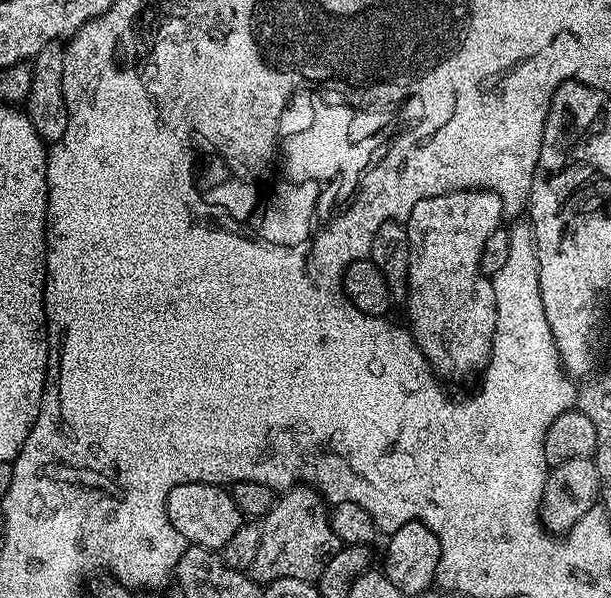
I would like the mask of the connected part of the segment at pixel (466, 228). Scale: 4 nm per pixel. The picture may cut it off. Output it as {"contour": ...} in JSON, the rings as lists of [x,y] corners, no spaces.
{"contour":[[[477,188],[474,190],[448,190],[438,196],[426,196],[426,200],[418,200],[418,204],[414,204],[410,216],[406,219],[406,229],[410,240],[410,264],[408,265],[408,288],[406,291],[409,322],[407,322],[407,325],[410,327],[410,333],[412,339],[416,342],[416,347],[424,353],[433,371],[445,379],[447,379],[446,377],[468,378],[471,374],[479,375],[488,367],[488,361],[492,355],[492,345],[494,344],[494,332],[496,331],[496,305],[494,304],[492,279],[481,272],[479,261],[482,257],[482,248],[486,240],[489,239],[490,234],[495,229],[502,226],[505,218],[504,205],[500,197],[492,190]]]}

